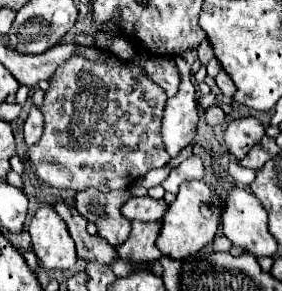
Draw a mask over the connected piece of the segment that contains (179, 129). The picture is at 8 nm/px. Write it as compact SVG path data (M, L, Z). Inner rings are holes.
M181 75L181 87L175 97L167 99L161 137L169 157L177 157L183 147L187 147L197 133L197 105L195 105L195 87L187 75Z

